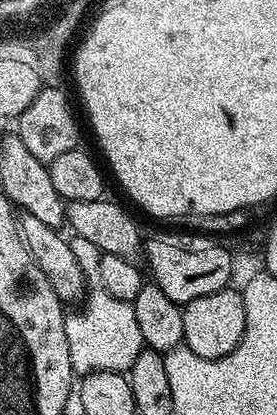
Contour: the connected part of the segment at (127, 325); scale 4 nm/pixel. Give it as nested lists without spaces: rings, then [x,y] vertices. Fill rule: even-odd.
[[[99,290],[91,292],[87,293],[83,301],[84,309],[77,316],[69,315],[64,322],[73,373],[127,373],[144,344],[142,330],[138,330],[138,318],[134,314],[134,306],[129,301],[119,300]]]

